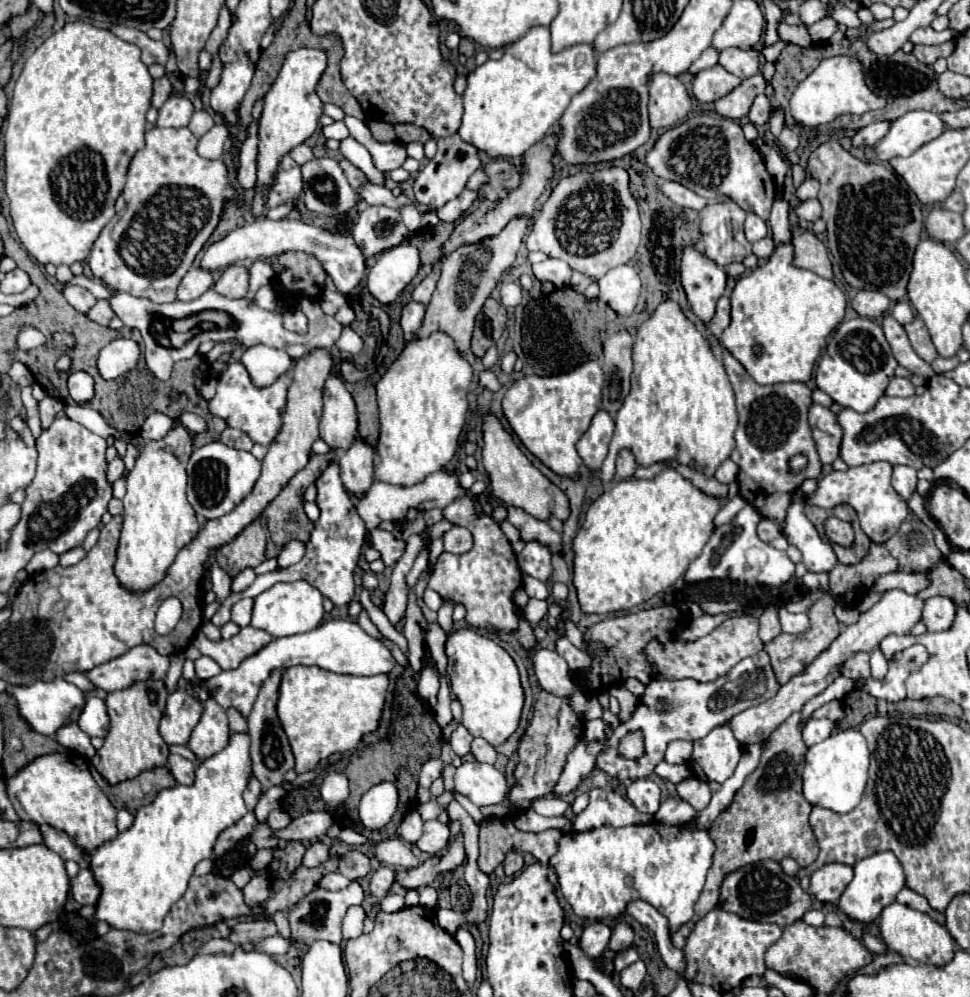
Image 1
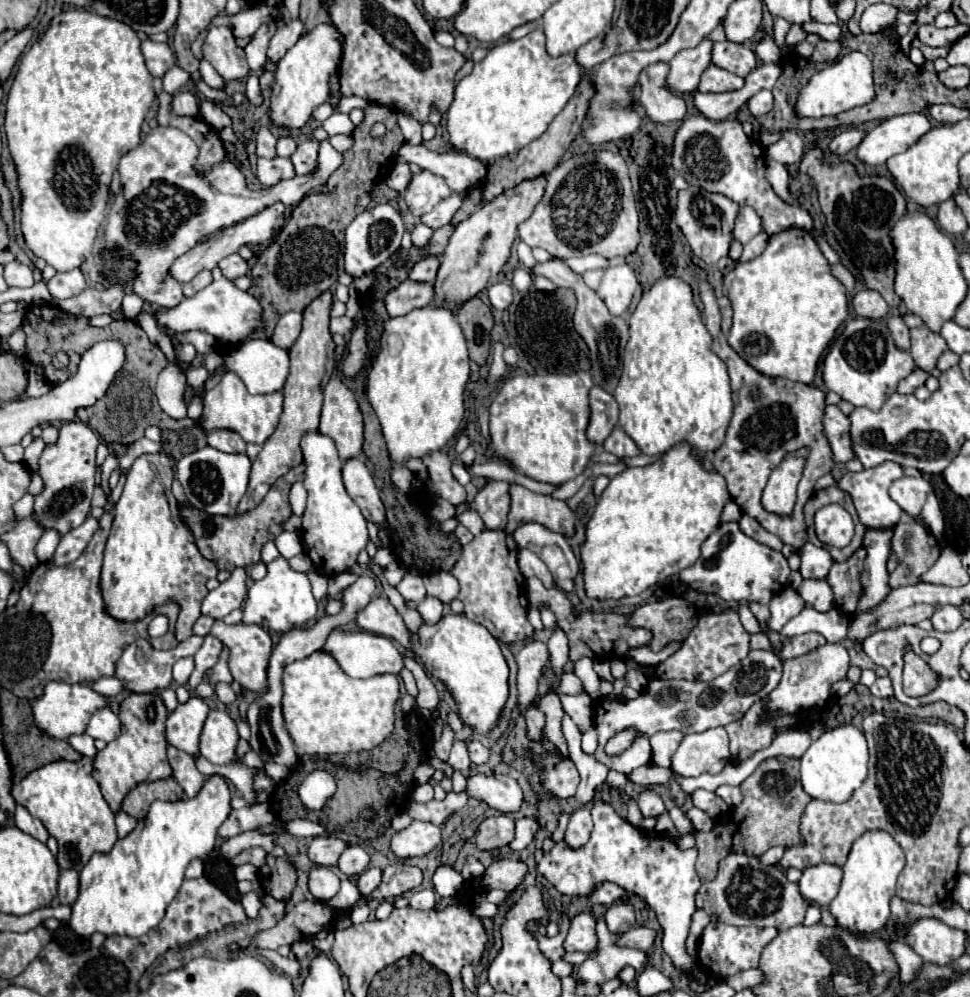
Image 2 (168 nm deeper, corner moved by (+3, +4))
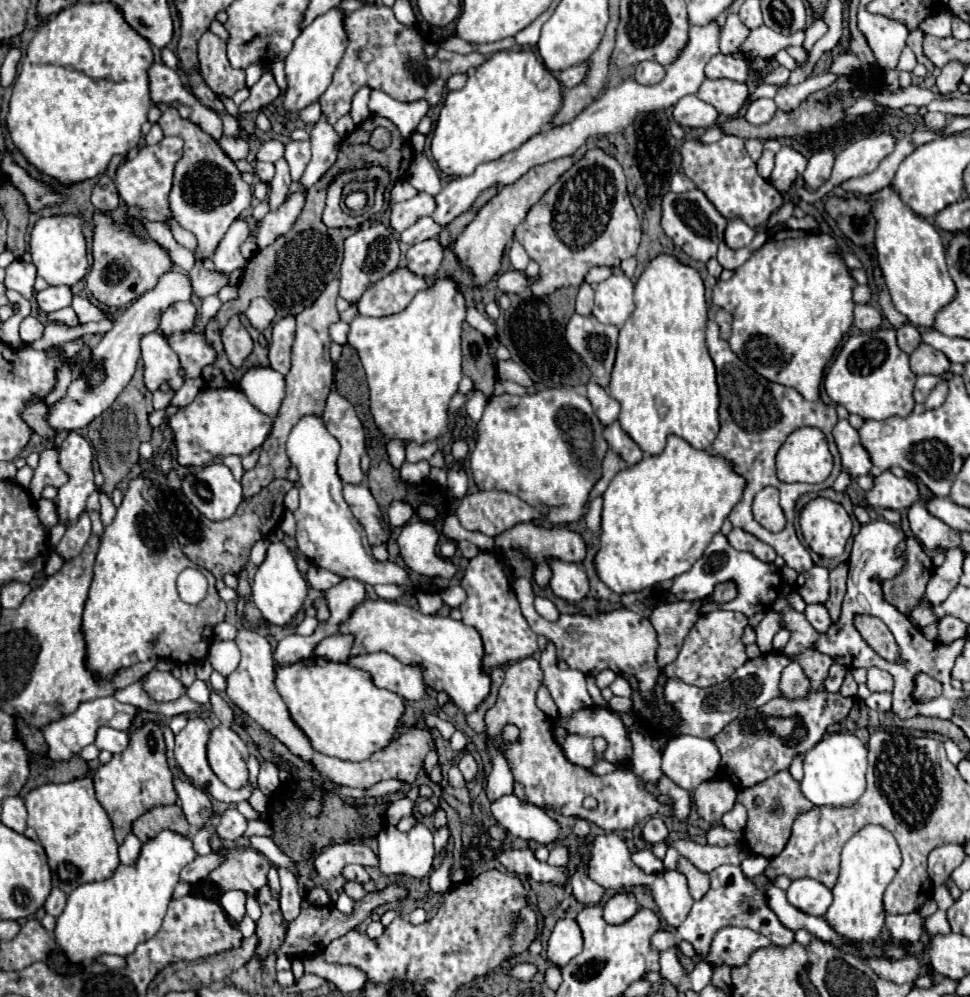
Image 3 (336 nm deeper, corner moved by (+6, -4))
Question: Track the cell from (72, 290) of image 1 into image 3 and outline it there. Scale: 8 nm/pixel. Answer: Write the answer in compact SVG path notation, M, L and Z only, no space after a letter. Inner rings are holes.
M48 286L46 290L36 294L36 300L38 300L40 310L50 314L50 312L56 312L56 310L70 306L72 290L68 286Z

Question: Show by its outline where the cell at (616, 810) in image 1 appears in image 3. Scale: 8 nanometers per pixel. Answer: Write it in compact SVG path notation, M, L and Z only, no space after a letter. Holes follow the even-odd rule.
M554 846L550 858L546 860L550 866L564 866L568 862L568 850L564 846Z

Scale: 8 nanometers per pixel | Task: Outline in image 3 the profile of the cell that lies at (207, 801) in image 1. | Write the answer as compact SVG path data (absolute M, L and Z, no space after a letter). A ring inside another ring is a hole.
M164 830L142 846L136 866L120 864L110 880L78 886L68 896L68 904L54 928L54 938L66 958L80 964L82 960L94 960L102 954L128 956L140 942L150 940L162 926L180 870L194 858L196 852L192 850L190 838Z

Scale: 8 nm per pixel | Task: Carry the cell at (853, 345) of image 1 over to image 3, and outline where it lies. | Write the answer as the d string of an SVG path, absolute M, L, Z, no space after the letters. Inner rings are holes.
M880 328L870 334L858 334L858 336L848 338L848 342L840 348L838 356L834 358L830 370L824 378L824 388L826 388L828 396L836 404L842 404L850 414L858 414L864 420L886 420L892 416L908 416L912 412L912 408L916 404L912 398L914 382L916 382L916 376L912 374L912 370L908 366L908 354L902 352L896 344L896 330Z

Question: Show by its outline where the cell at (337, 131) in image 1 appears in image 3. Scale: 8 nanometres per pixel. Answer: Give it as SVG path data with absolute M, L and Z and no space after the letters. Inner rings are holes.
M346 114L346 116L342 116L342 118L334 124L334 128L336 128L336 132L344 138L344 136L348 136L348 132L352 132L352 130L356 128L356 124L352 122L352 116Z

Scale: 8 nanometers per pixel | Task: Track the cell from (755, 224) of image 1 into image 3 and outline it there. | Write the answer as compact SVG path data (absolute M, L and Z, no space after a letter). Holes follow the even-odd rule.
M730 220L726 226L726 232L724 232L724 242L732 250L738 250L738 248L748 246L754 236L756 236L754 228L748 228L748 224L744 224L742 220Z

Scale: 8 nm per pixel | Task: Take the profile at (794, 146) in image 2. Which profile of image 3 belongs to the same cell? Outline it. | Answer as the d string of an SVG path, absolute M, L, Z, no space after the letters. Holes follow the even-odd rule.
M782 146L782 150L776 154L776 166L768 178L768 182L782 194L794 184L794 180L804 172L806 168L806 158L796 152L790 146Z

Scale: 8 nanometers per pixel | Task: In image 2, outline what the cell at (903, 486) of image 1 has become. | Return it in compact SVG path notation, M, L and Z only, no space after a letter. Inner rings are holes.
M901 476L897 478L891 488L889 496L909 514L917 516L925 504L927 492L931 490L931 484L925 478L911 478L911 476Z

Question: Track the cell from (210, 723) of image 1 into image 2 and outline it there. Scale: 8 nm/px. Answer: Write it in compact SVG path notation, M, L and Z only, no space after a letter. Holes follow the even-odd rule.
M211 710L203 726L203 736L199 740L201 754L213 764L235 762L237 740L239 734L231 716L223 710Z

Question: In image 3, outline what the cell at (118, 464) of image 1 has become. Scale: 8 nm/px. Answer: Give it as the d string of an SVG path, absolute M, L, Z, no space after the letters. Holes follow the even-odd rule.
M84 512L78 518L78 522L72 524L62 536L62 540L54 546L54 552L64 560L72 560L82 552L88 538L90 538L90 518L88 518L88 512Z

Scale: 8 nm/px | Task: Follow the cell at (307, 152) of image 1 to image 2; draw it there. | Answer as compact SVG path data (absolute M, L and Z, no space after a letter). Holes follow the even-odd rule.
M291 136L279 138L279 142L277 142L277 154L279 156L291 156L295 150L297 150L297 142Z

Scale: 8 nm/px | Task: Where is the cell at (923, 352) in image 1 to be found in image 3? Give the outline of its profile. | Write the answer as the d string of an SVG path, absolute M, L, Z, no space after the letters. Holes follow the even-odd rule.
M920 344L920 348L910 354L910 370L916 376L920 376L920 374L940 376L950 370L950 360L936 348L932 348L928 344Z

